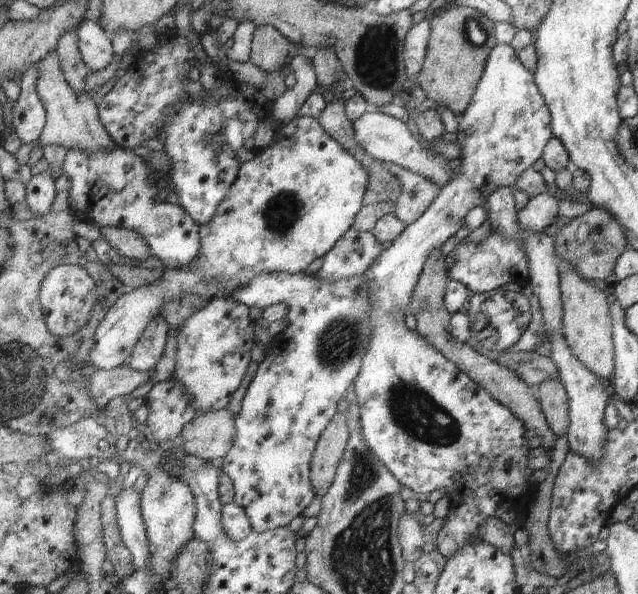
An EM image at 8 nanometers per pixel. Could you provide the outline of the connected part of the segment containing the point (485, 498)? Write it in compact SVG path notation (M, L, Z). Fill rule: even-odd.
M496 44L488 53L486 57L486 63L484 69L482 69L482 75L474 88L474 93L471 95L470 101L466 106L466 109L456 117L457 130L456 130L456 144L460 148L460 164L452 173L450 181L446 181L442 187L440 187L438 195L434 198L434 201L430 203L428 209L410 225L405 226L400 233L400 237L393 241L393 244L382 252L382 255L378 256L378 259L374 261L374 265L368 269L368 273L364 274L364 277L368 279L368 283L372 285L372 343L370 349L368 349L367 356L363 359L362 371L358 375L358 379L354 382L353 387L356 389L358 395L358 405L360 406L360 417L362 417L362 426L364 427L364 439L366 439L368 445L371 446L372 451L376 453L376 457L380 458L380 461L387 465L388 469L400 480L400 485L412 489L414 493L424 493L432 498L435 496L445 495L449 499L450 513L445 518L445 523L441 525L441 528L437 531L436 535L431 537L431 542L434 543L434 549L446 558L448 561L449 557L454 557L456 553L464 547L464 545L470 545L468 540L470 537L477 537L480 531L480 525L484 525L484 521L488 517L494 517L494 519L500 519L502 523L512 526L514 529L516 526L521 525L520 521L516 520L516 509L517 503L531 487L528 481L532 470L528 467L527 455L530 452L528 447L528 440L524 437L524 427L522 423L516 419L510 413L506 406L502 405L498 401L494 401L486 391L484 391L479 385L476 385L464 372L460 370L453 362L448 361L446 357L435 349L435 346L423 338L415 330L408 329L405 324L405 316L407 305L411 301L412 292L415 289L415 285L419 281L420 269L423 269L424 262L427 257L431 255L434 249L440 249L446 239L450 239L458 229L460 229L460 221L464 221L464 215L472 209L472 207L484 207L484 199L501 187L514 188L516 179L520 173L524 173L526 169L530 169L532 164L541 157L544 145L551 136L550 129L550 115L547 107L542 99L542 95L538 91L536 84L534 83L532 73L518 61L516 52L510 47L510 44Z

